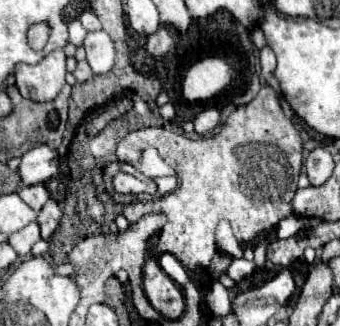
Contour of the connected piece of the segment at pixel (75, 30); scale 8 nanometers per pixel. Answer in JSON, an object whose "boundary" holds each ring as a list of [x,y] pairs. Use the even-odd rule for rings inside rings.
{"boundary":[[[80,20],[68,22],[68,30],[70,30],[70,42],[72,42],[74,46],[80,46],[80,44],[84,42],[84,36],[86,36],[86,30],[82,28]]]}

